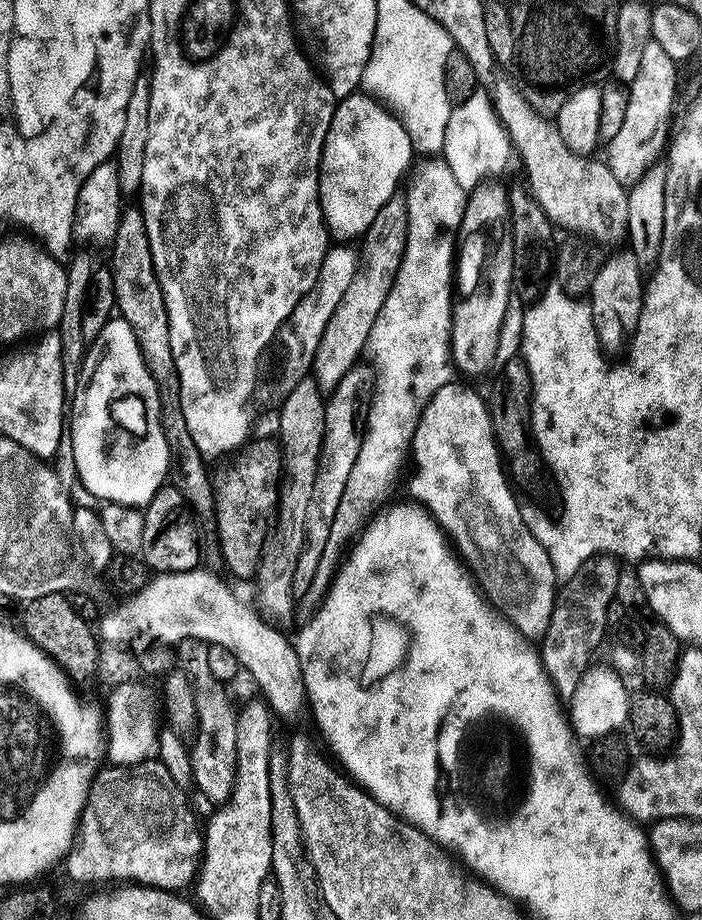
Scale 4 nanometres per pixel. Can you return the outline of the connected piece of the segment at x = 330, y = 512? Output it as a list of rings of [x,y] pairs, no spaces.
[[[358,364],[341,381],[333,396],[327,401],[327,434],[324,436],[324,469],[315,483],[311,510],[307,515],[307,542],[302,558],[309,563],[325,552],[339,506],[342,502],[350,474],[358,462],[360,450],[366,439],[363,402],[373,390],[377,376],[371,365]]]

